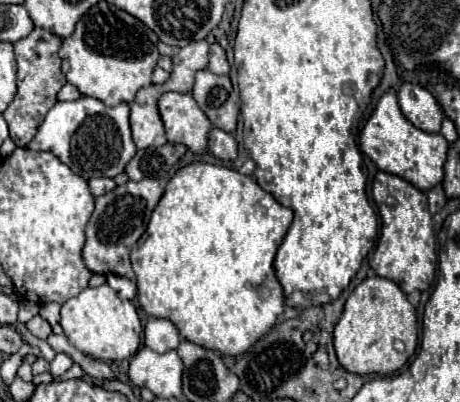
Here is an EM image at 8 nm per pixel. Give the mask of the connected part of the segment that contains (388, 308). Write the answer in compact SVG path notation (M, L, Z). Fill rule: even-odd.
M378 275L364 279L350 293L344 305L344 313L334 329L334 349L338 361L344 365L346 371L358 375L394 373L414 353L416 343L418 343L418 325L414 307L406 299L406 293L394 281ZM396 339L400 339L406 345L404 353L398 353L394 349Z

